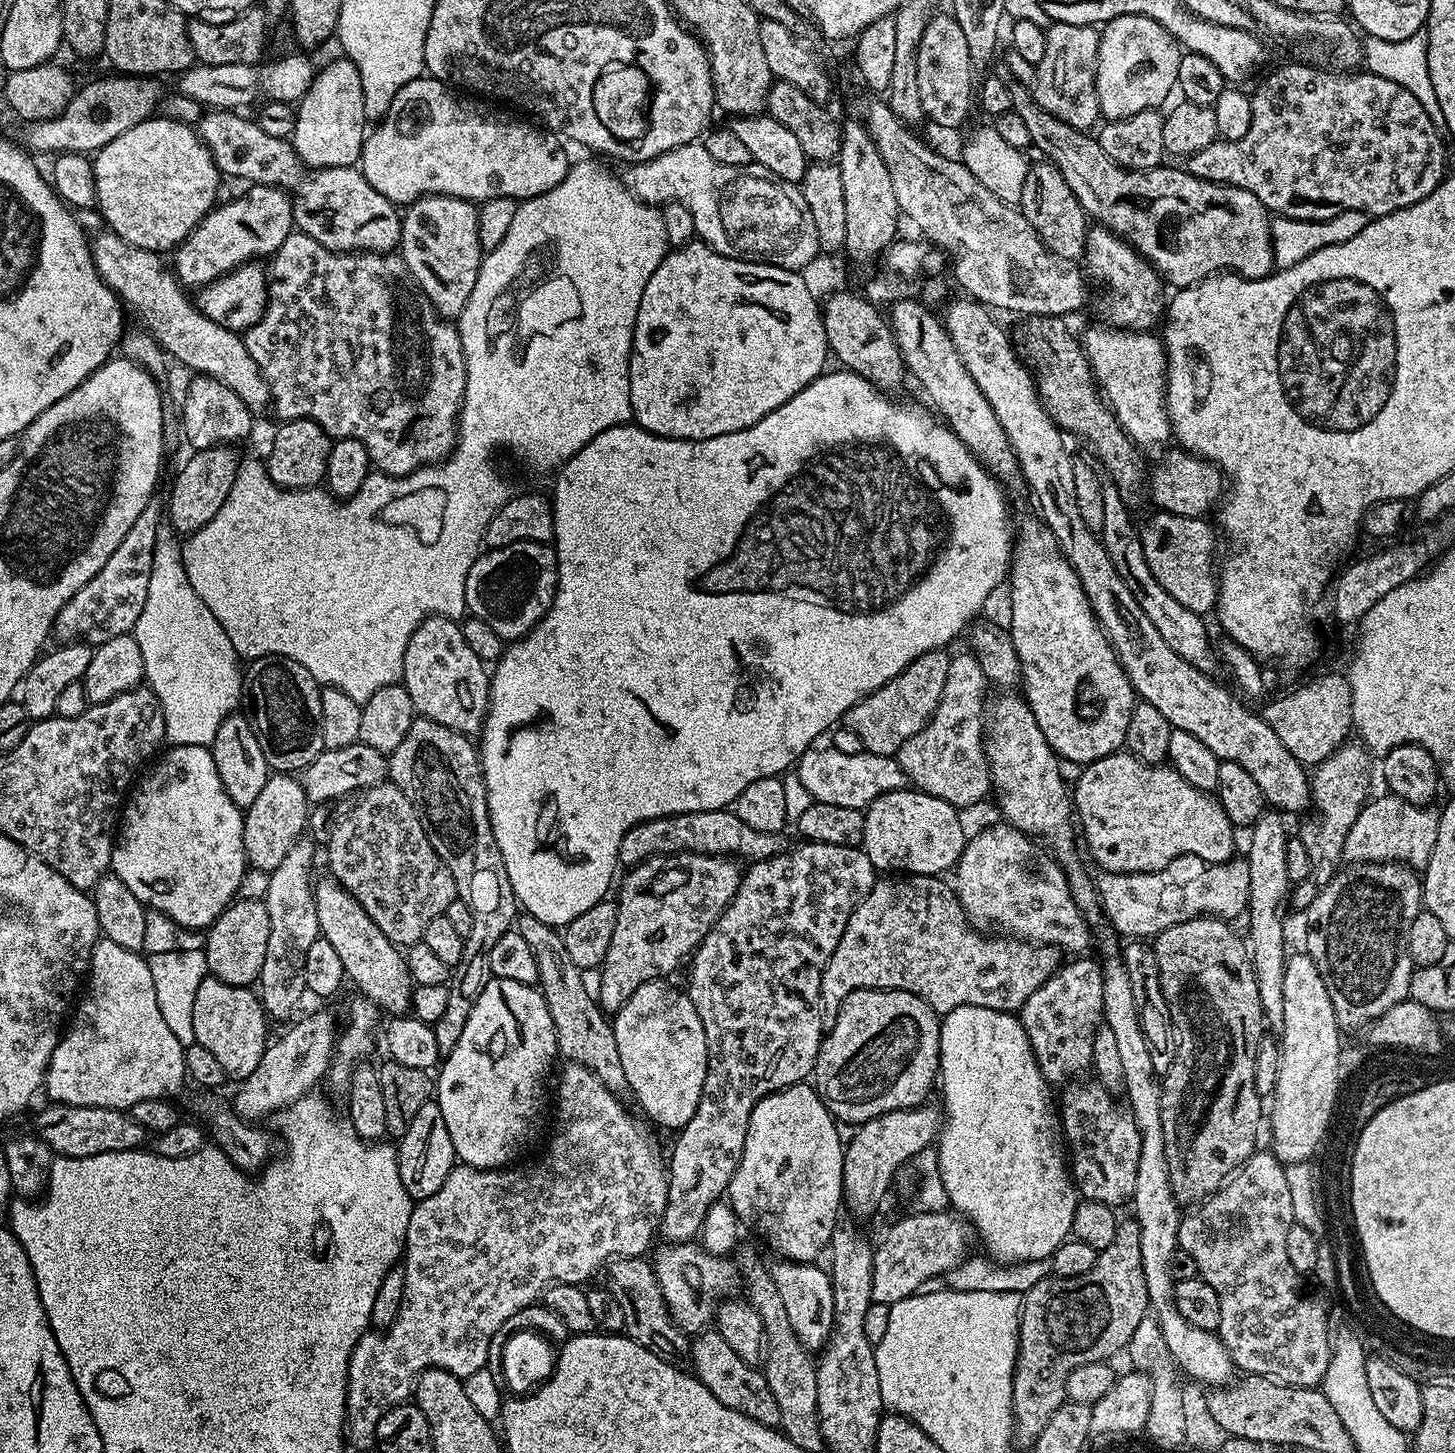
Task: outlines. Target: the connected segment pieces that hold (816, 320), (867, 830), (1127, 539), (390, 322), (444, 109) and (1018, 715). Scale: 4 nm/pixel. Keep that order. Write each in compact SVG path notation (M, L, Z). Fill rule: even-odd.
M703 242L685 244L683 248L672 248L669 251L658 266L658 270L650 274L650 282L646 282L646 290L642 290L642 302L638 306L638 318L632 335L632 353L628 359L632 420L646 431L671 440L705 440L746 430L762 418L766 418L766 414L778 410L778 406L794 398L794 394L798 394L806 385L818 379L825 371L824 363L827 360L830 360L830 353L822 308L806 290L799 272L791 272L773 264L761 264L751 258L723 256Z
M905 786L874 798L863 813L862 847L881 873L940 876L947 868L955 869L964 852L966 835L961 813L942 798Z
M1111 482L1105 483L1102 507L1103 521L1099 535L1103 546L1108 551L1110 562L1114 562L1114 570L1118 570L1122 582L1126 582L1126 590L1130 590L1130 594L1134 594L1134 602L1142 606L1142 614L1150 618L1154 630L1162 634L1162 642L1166 642L1166 646L1170 646L1170 650L1174 650L1178 658L1190 662L1190 666L1194 666L1199 672L1215 673L1218 652L1215 647L1212 649L1212 640L1204 625L1205 617L1194 610L1186 610L1182 602L1170 598L1170 594L1166 594L1166 590L1158 586L1158 578L1154 578L1154 574L1150 574L1150 566L1146 566L1144 544L1140 540L1137 525L1132 525L1133 513L1122 502L1115 484Z
M293 230L282 246L271 257L273 272L268 281L268 304L262 318L243 333L242 339L250 358L258 362L260 373L272 391L271 407L276 408L281 421L313 420L326 435L336 440L360 440L366 446L371 467L387 476L405 476L430 464L438 464L452 453L456 446L458 413L464 401L466 388L466 362L462 354L460 333L455 323L437 316L432 304L425 300L416 287L404 259L398 254L382 252L331 252L326 246L314 242L305 232Z
M422 74L416 80L406 82L406 86L402 86L402 90L398 90L398 94L394 94L394 102L390 102L390 110L385 114L384 119L373 127L376 128L373 132L371 129L364 137L364 149L360 155L358 167L366 178L366 182L370 186L374 186L374 190L378 190L378 194L382 194L389 202L397 206L413 204L421 196L453 196L454 198L462 198L473 202L506 198L513 202L519 202L554 190L554 186L558 186L558 182L562 182L562 178L566 178L570 167L568 152L563 148L565 145L562 143L561 137L555 132L549 132L543 127L537 126L535 123L532 123L532 125L527 124L524 120L515 120L514 117L507 116L506 113L499 112L498 109L491 108L490 105L483 104L480 100L483 99L461 94L459 91L453 90L449 85L443 84L441 80L433 80L427 74Z
M1000 694L993 704L991 701L990 711L986 716L984 753L988 755L994 796L996 792L1000 812L1004 815L1001 817L1027 836L1041 841L1049 840L1044 842L1051 845L1052 855L1064 869L1078 910L1084 913L1084 919L1089 925L1096 926L1102 920L1100 894L1096 891L1093 877L1088 877L1088 872L1080 861L1080 852L1076 849L1075 838L1072 837L1074 808L1070 803L1070 788L1069 785L1068 788L1064 785L1064 780L1060 777L1061 761L1046 742L1023 695Z

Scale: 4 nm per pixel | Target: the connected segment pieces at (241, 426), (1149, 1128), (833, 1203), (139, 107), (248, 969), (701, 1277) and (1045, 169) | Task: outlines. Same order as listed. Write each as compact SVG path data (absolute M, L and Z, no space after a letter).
M196 374L191 378L193 380L184 392L184 428L182 424L182 436L184 432L189 449L239 445L239 440L246 439L252 432L254 413L221 380L205 374Z
M1104 926L1100 932L1100 952L1105 956L1102 960L1102 992L1104 998L1104 1019L1103 1023L1110 1030L1114 1030L1114 1039L1118 1042L1118 1058L1122 1058L1122 1074L1124 1075L1123 1091L1128 1091L1127 1105L1130 1107L1133 1120L1136 1121L1140 1131L1140 1153L1138 1154L1138 1182L1134 1182L1134 1194L1131 1203L1136 1204L1134 1219L1140 1223L1140 1233L1142 1234L1142 1274L1146 1274L1146 1290L1148 1291L1148 1302L1151 1311L1156 1312L1156 1320L1160 1323L1160 1336L1164 1339L1164 1344L1168 1347L1167 1355L1175 1362L1175 1365L1190 1376L1193 1381L1201 1382L1206 1386L1227 1386L1233 1383L1234 1365L1226 1346L1221 1342L1216 1332L1198 1330L1198 1326L1190 1326L1182 1314L1178 1314L1174 1299L1174 1281L1172 1278L1172 1259L1178 1251L1178 1230L1182 1219L1181 1209L1172 1197L1172 1187L1170 1186L1170 1166L1166 1163L1166 1142L1162 1138L1162 1106L1160 1105L1160 1085L1158 1072L1156 1076L1156 1064L1152 1061L1152 1052L1148 1049L1148 1040L1144 1037L1144 1032L1140 1029L1140 1012L1136 991L1131 984L1130 974L1127 966L1124 965L1120 955L1122 944L1117 933L1111 927Z
M811 1083L795 1084L781 1092L763 1096L750 1114L746 1146L742 1158L728 1183L726 1200L739 1219L746 1225L753 1224L756 1232L773 1248L777 1257L798 1264L819 1261L820 1251L832 1243L832 1233L838 1227L836 1211L844 1200L844 1150L840 1132L819 1092Z
M111 74L106 80L92 80L75 89L71 102L49 120L34 120L23 125L22 144L29 153L82 152L95 154L102 146L114 142L118 134L126 134L130 126L149 119L159 109L162 99L161 81L156 78Z
M233 899L204 936L207 971L230 986L255 985L260 978L262 962L266 962L266 942L270 942L270 910L266 910L263 900Z
M665 1243L664 1248L655 1249L656 1257L651 1257L652 1270L658 1278L662 1298L668 1307L668 1315L680 1331L696 1334L705 1326L711 1325L718 1305L725 1298L731 1297L736 1287L741 1287L742 1277L735 1263L724 1258L717 1258L701 1247L699 1243Z
M1047 162L1039 163L1033 163L1028 169L1018 209L1040 236L1041 242L1049 252L1069 262L1079 261L1084 255L1084 242L1090 227L1089 217L1078 198L1074 198L1074 190L1066 186L1066 178L1062 178L1060 171Z

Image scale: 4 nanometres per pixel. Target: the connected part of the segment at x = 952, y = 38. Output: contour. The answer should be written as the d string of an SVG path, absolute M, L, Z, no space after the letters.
M951 14L933 15L918 46L918 91L925 117L940 128L956 128L974 112L974 73L966 38Z

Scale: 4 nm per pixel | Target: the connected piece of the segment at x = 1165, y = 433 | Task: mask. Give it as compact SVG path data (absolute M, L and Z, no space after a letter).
M1103 327L1088 328L1082 335L1084 356L1092 368L1100 395L1107 400L1116 421L1133 444L1144 449L1151 444L1166 443L1172 436L1172 425L1168 422L1168 407L1164 405L1168 358L1163 339L1148 330L1133 332Z

